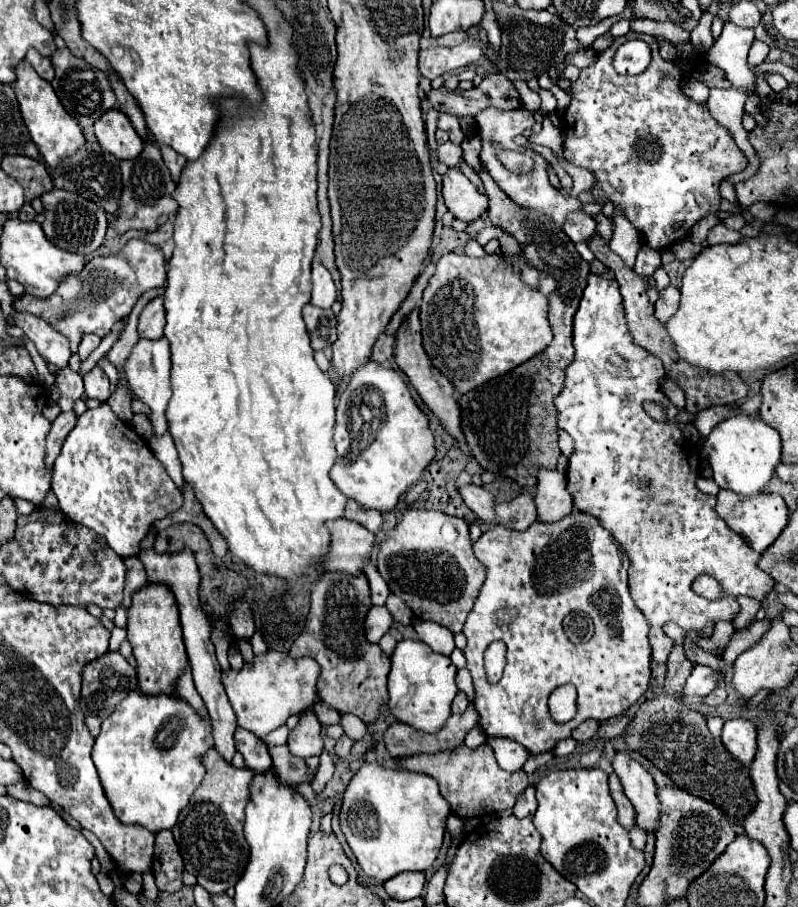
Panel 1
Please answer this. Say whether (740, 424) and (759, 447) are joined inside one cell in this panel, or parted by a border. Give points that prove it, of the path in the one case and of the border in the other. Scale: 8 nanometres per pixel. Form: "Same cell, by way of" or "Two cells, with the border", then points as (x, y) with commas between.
Same cell, by way of (752, 434)

